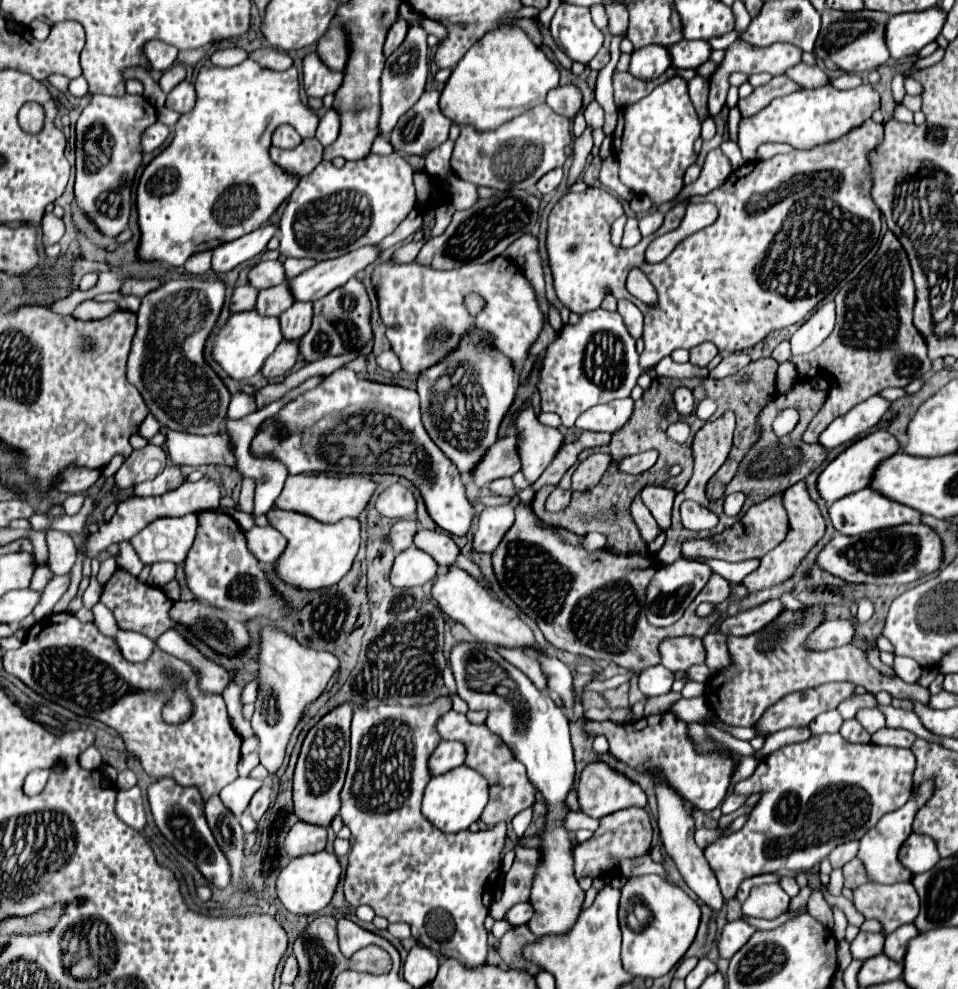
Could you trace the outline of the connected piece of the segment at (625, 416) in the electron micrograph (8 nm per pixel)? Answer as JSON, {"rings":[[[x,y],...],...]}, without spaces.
{"rings":[[[632,398],[612,400],[610,404],[598,404],[576,420],[576,428],[592,432],[616,432],[626,424],[626,420],[630,420],[632,410],[634,410]]]}

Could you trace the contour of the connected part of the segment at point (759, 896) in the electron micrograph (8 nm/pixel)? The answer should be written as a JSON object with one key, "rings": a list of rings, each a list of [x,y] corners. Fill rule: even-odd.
{"rings":[[[762,884],[750,890],[750,896],[742,904],[742,912],[748,918],[774,920],[784,914],[790,906],[790,896],[782,890],[780,884]]]}

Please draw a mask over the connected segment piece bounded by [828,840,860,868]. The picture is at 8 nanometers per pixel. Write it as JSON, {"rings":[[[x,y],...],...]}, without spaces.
{"rings":[[[852,840],[852,842],[846,842],[846,844],[838,846],[838,848],[834,848],[834,850],[830,852],[830,856],[828,856],[830,862],[832,862],[832,868],[840,868],[840,866],[844,866],[846,862],[850,862],[852,858],[856,858],[858,846],[860,846],[860,842],[858,842],[858,840]]]}

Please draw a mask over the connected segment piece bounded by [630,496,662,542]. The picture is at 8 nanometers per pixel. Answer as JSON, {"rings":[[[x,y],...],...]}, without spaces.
{"rings":[[[636,496],[636,498],[634,498],[634,502],[632,502],[630,510],[632,510],[634,521],[638,526],[640,534],[645,542],[654,540],[654,538],[662,532],[662,528],[656,524],[656,520],[654,520],[654,518],[652,518],[652,514],[648,512],[648,508],[642,504],[640,496]]]}

